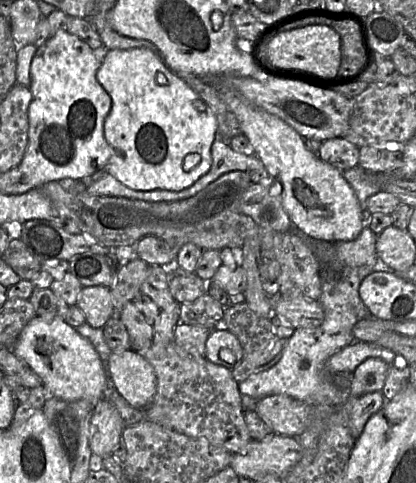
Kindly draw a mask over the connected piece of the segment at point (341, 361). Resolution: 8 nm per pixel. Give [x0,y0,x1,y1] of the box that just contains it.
[327,341,397,374]

